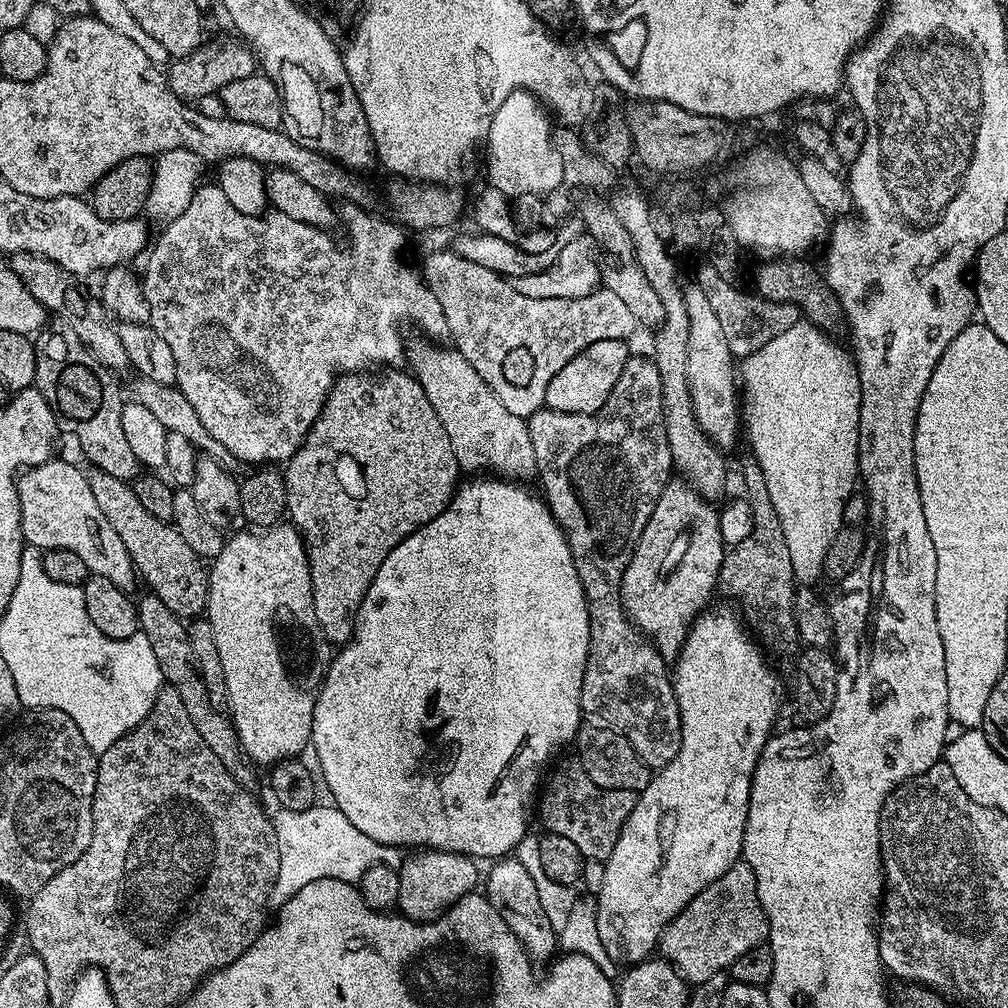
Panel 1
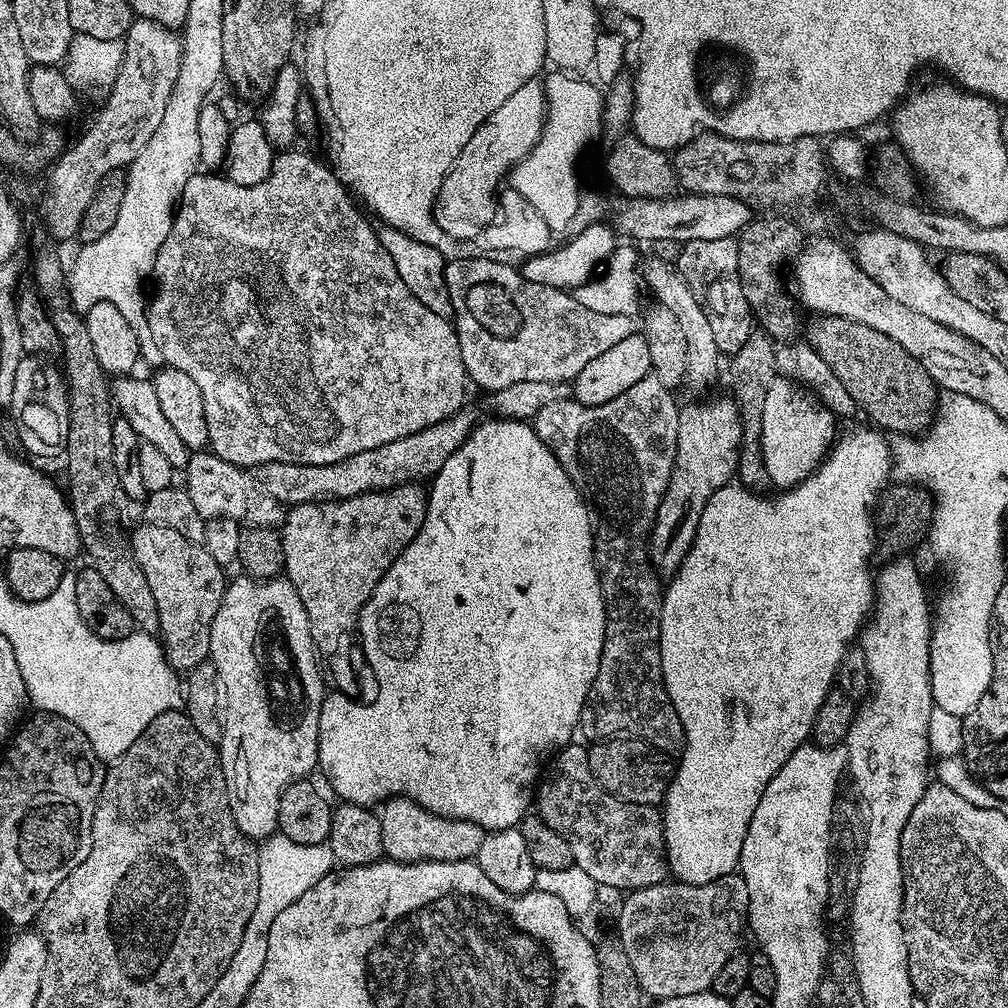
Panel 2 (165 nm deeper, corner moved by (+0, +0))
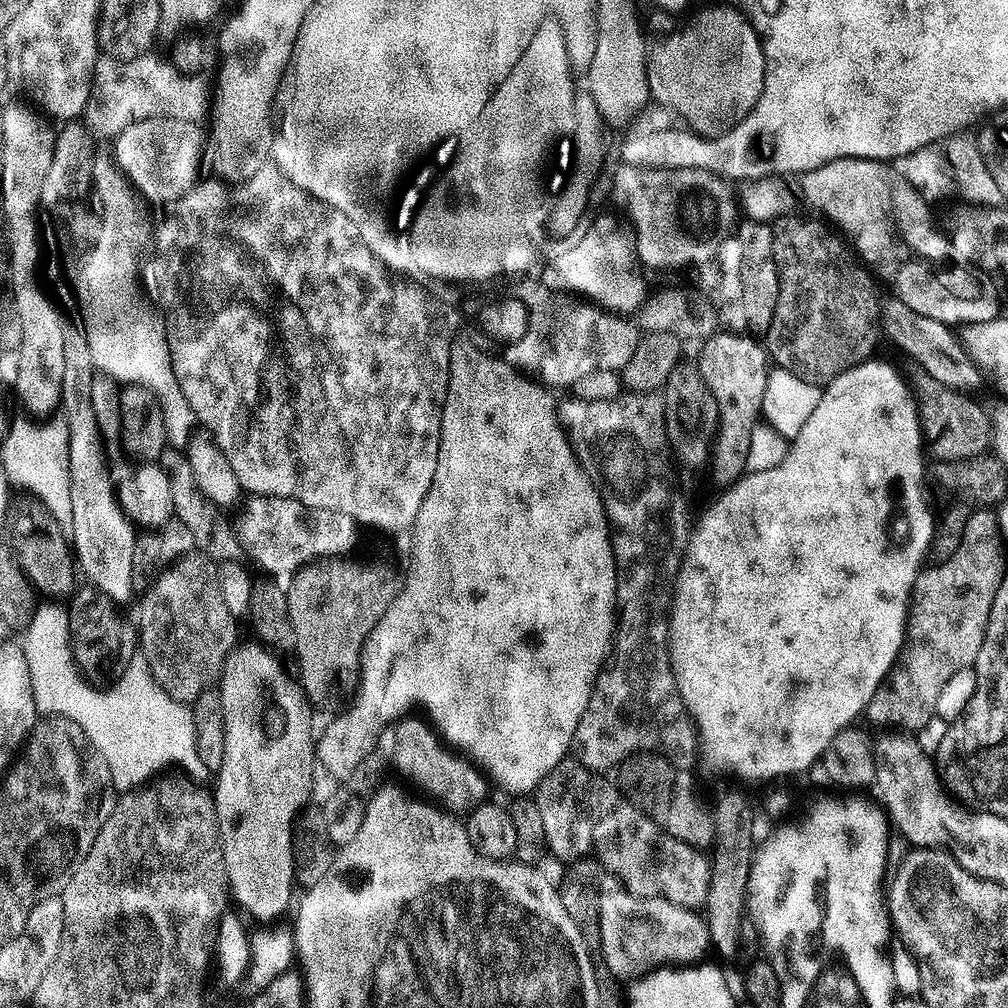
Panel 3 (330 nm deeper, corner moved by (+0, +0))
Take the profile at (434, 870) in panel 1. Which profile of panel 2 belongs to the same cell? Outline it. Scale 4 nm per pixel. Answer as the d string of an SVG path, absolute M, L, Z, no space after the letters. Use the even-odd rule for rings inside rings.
M393 796L383 801L378 815L384 856L406 864L414 864L418 860L472 860L486 835L477 824L439 816L407 796Z

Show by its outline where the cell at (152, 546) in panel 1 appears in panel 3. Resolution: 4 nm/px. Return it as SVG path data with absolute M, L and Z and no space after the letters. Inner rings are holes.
M185 554L161 572L140 600L138 648L158 686L170 698L191 705L198 694L219 681L224 660L238 643L238 620L226 610L217 565L207 556Z

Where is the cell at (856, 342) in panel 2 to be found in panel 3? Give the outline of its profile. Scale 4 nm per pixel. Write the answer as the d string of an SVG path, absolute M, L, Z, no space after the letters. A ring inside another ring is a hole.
M913 367L910 392L918 409L919 423L926 433L926 452L933 461L969 460L972 456L983 456L992 443L992 428L982 409L974 404L963 391L938 382L926 370Z

